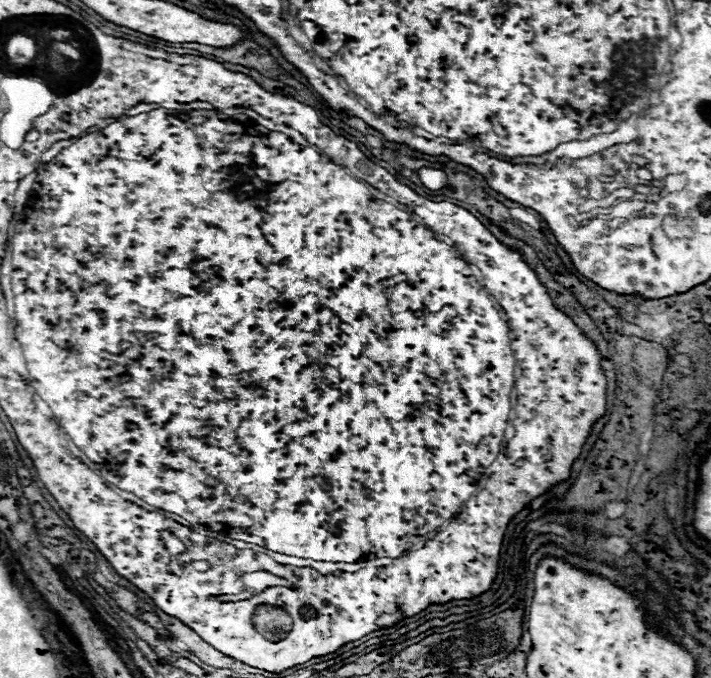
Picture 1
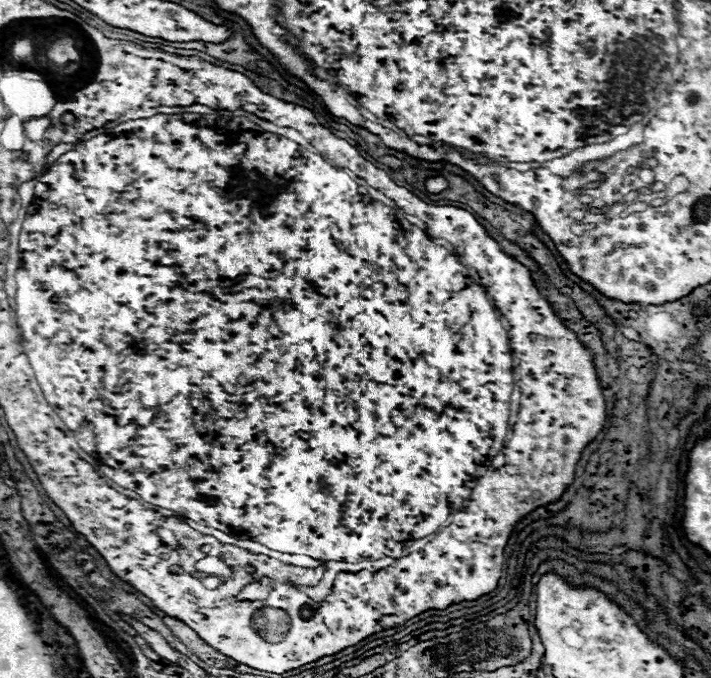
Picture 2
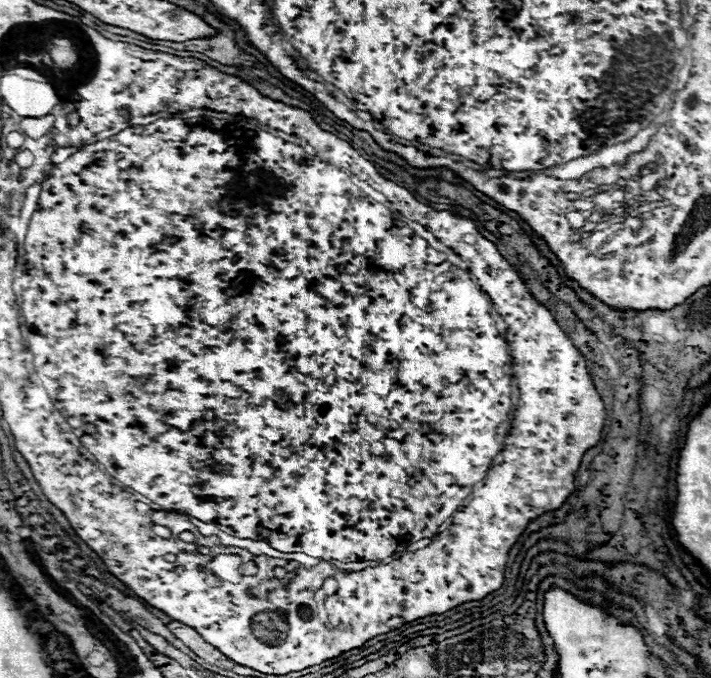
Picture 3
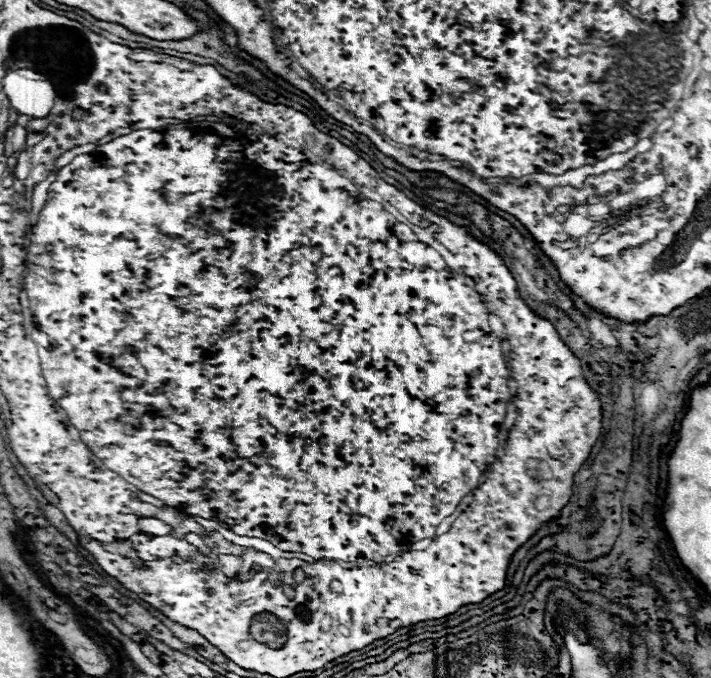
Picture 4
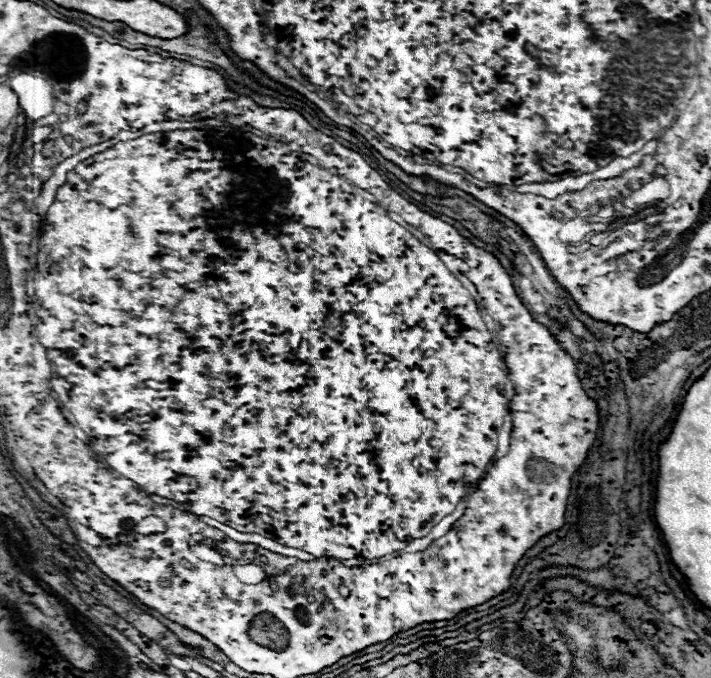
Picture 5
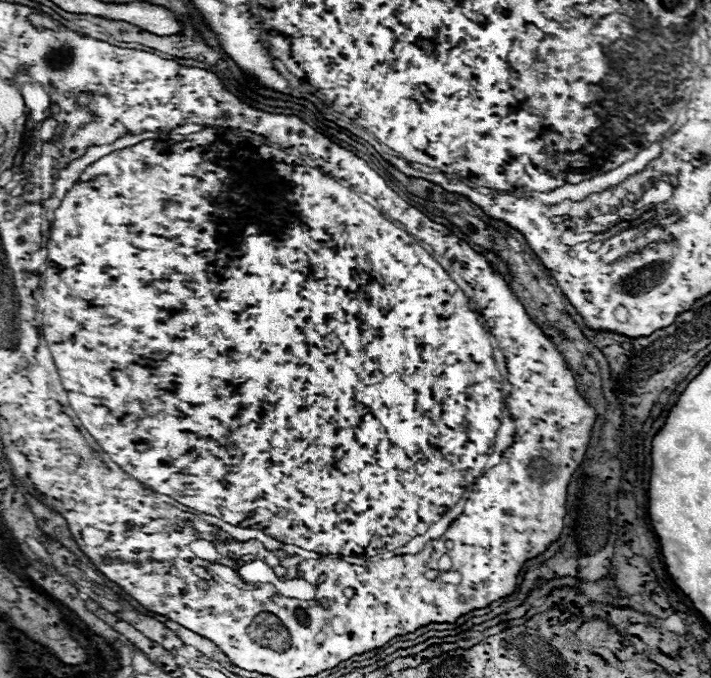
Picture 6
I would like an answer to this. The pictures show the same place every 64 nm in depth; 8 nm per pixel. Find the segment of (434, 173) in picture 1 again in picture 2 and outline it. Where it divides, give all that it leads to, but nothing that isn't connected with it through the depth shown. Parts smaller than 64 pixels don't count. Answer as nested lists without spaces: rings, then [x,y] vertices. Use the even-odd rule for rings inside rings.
[[[430,176],[428,180],[426,180],[426,190],[428,192],[432,192],[432,194],[438,194],[438,192],[442,192],[442,190],[446,190],[448,188],[448,182],[446,182],[446,178],[444,176]]]

